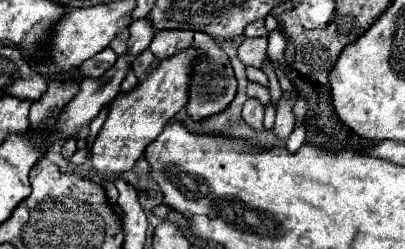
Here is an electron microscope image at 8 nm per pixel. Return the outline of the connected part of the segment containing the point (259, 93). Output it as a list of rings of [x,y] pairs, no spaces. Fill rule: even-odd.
[[[248,82],[248,96],[250,96],[250,98],[256,98],[264,108],[270,104],[270,92],[268,92],[268,88],[264,88],[264,86],[260,86],[260,84]]]

